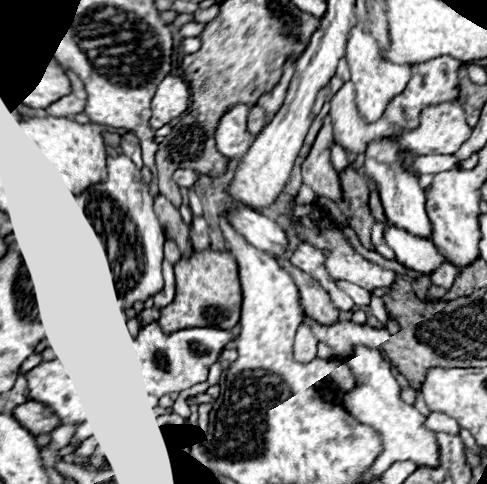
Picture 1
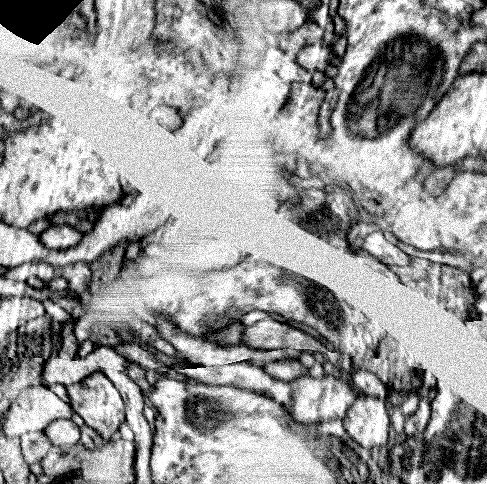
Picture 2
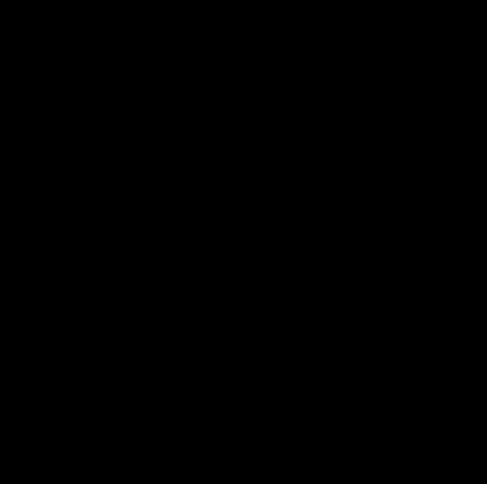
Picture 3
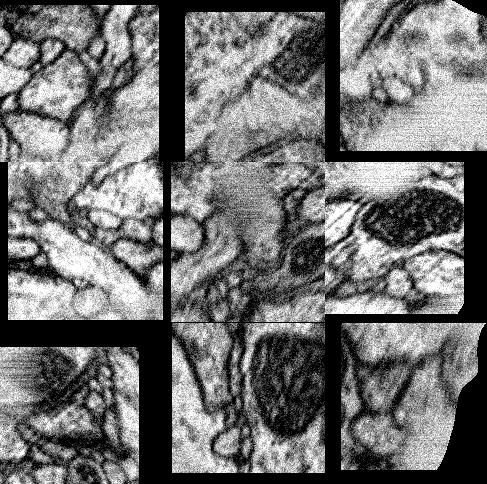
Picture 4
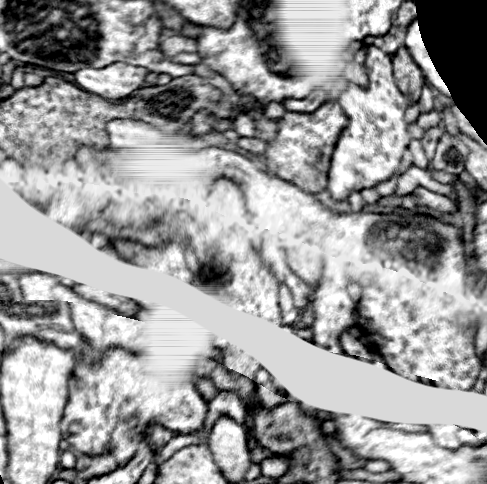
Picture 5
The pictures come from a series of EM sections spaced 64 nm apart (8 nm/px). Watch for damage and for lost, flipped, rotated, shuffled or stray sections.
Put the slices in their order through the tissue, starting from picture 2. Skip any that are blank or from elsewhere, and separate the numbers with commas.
2, 4, 5, 1

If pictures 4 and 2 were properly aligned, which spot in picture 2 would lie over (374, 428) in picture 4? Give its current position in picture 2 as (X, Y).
(486, 24)

